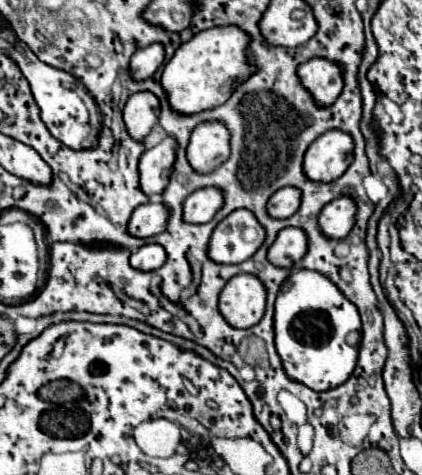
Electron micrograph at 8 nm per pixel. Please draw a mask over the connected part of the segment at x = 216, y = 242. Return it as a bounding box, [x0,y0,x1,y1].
[208,209,266,265]

